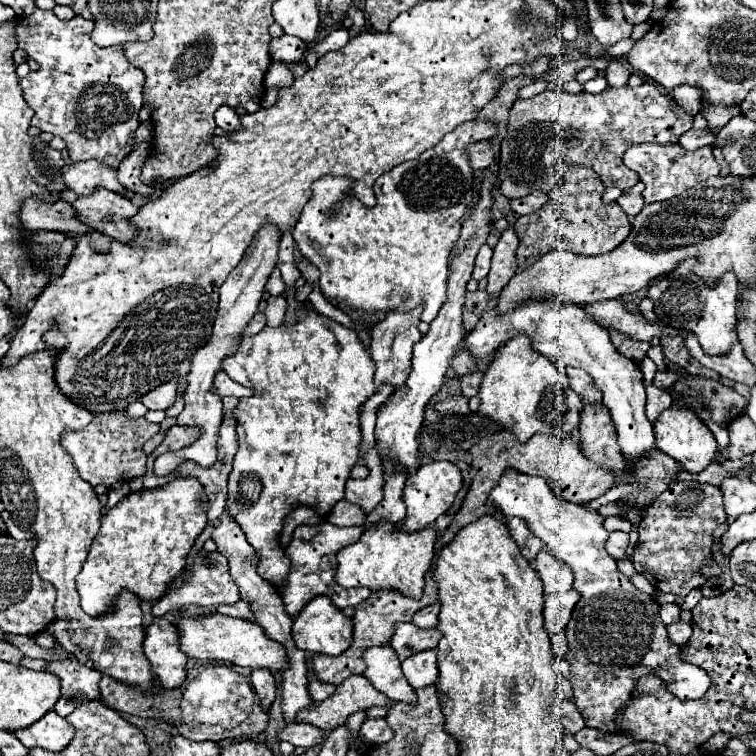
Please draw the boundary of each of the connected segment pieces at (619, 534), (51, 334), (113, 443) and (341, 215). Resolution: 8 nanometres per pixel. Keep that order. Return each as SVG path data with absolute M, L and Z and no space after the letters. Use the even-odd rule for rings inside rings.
M610 531L608 535L608 541L606 541L606 551L614 557L614 559L620 559L622 553L626 551L630 543L630 535L624 533L624 531Z
M50 329L50 331L44 335L44 341L46 341L50 347L54 347L56 353L68 345L66 339L64 339L64 335L62 335L58 329Z
M120 411L98 413L94 421L80 429L80 431L66 431L62 437L62 445L74 461L80 477L90 485L106 485L112 487L114 483L124 483L146 473L146 453L144 443L160 431L158 423L148 423L144 417L140 419L124 419Z
M486 121L458 125L420 157L380 175L374 183L376 205L372 209L356 199L344 199L348 179L322 177L316 181L314 197L304 207L292 235L300 253L320 269L322 295L364 313L402 313L424 305L422 321L430 323L446 299L446 261L458 239L460 221L466 207L478 197L464 149L494 133L496 127ZM336 201L342 201L340 211L326 215Z

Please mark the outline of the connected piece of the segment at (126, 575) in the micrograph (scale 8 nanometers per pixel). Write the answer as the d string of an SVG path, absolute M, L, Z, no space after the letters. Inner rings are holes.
M178 477L156 489L140 489L126 495L116 503L104 517L100 533L92 539L88 559L76 577L76 587L80 593L80 605L88 615L106 613L120 589L130 589L140 599L158 599L166 593L168 583L178 577L186 567L186 555L194 545L194 539L202 533L208 519L204 513L204 489L194 477Z

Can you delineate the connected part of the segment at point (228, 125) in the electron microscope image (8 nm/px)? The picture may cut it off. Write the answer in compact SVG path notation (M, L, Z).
M220 107L216 111L216 125L222 129L240 129L240 119L232 107Z

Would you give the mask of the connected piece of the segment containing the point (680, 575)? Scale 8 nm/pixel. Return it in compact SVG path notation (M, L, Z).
M674 481L644 511L644 519L638 527L640 539L632 555L636 571L642 573L656 589L686 597L690 589L704 585L706 579L700 575L700 567L710 557L714 525L718 527L724 521L726 513L718 487L698 481Z

